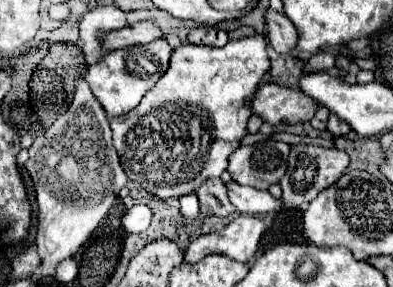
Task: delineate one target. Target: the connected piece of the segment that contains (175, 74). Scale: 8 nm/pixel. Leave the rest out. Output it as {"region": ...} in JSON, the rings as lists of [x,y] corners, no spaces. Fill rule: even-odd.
{"region":[[[263,35],[233,39],[221,49],[191,43],[177,47],[171,55],[167,73],[151,91],[145,93],[139,107],[129,115],[111,119],[113,145],[121,157],[121,165],[127,177],[159,199],[177,199],[181,195],[193,193],[207,177],[219,177],[229,155],[241,145],[241,139],[247,135],[247,121],[251,117],[247,101],[257,91],[267,71],[269,55]]]}

